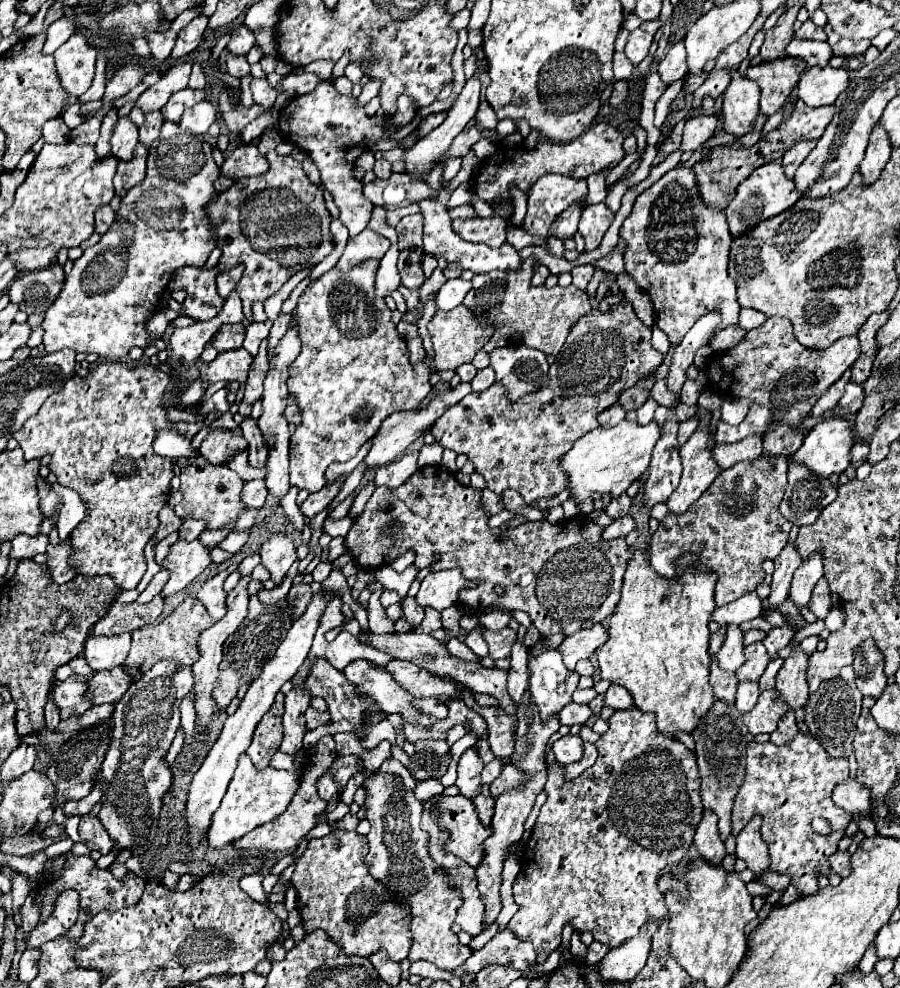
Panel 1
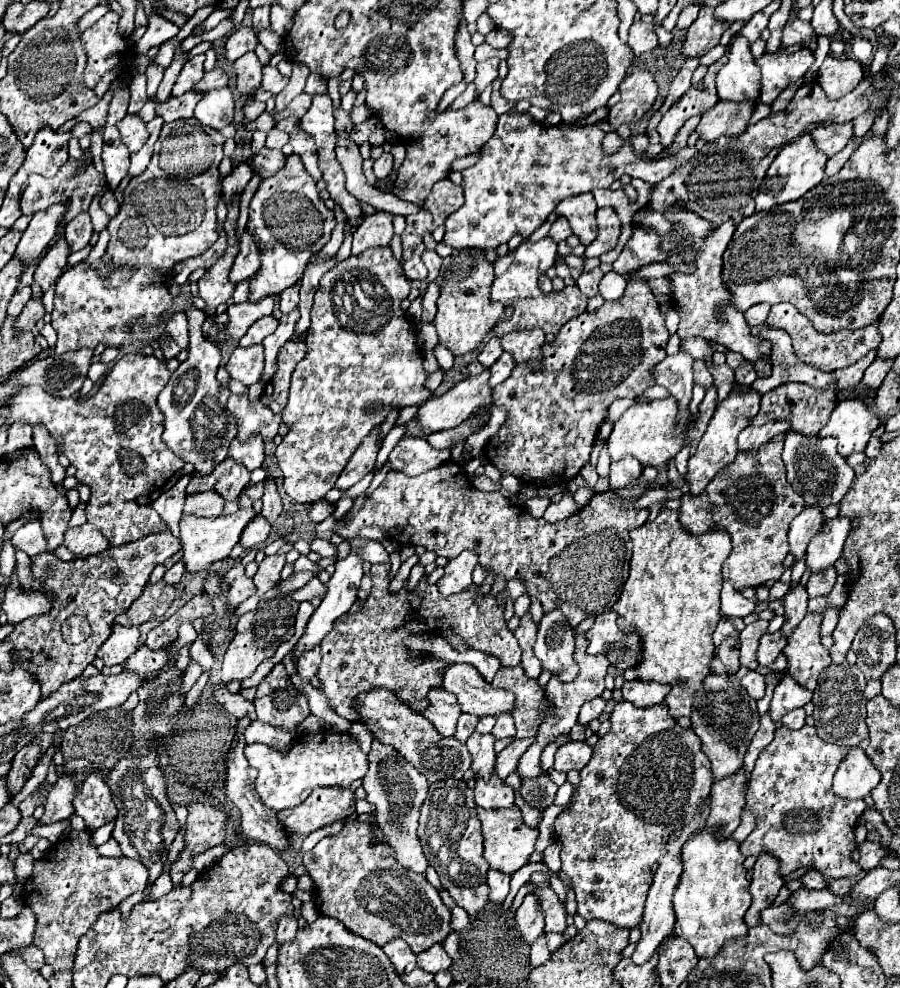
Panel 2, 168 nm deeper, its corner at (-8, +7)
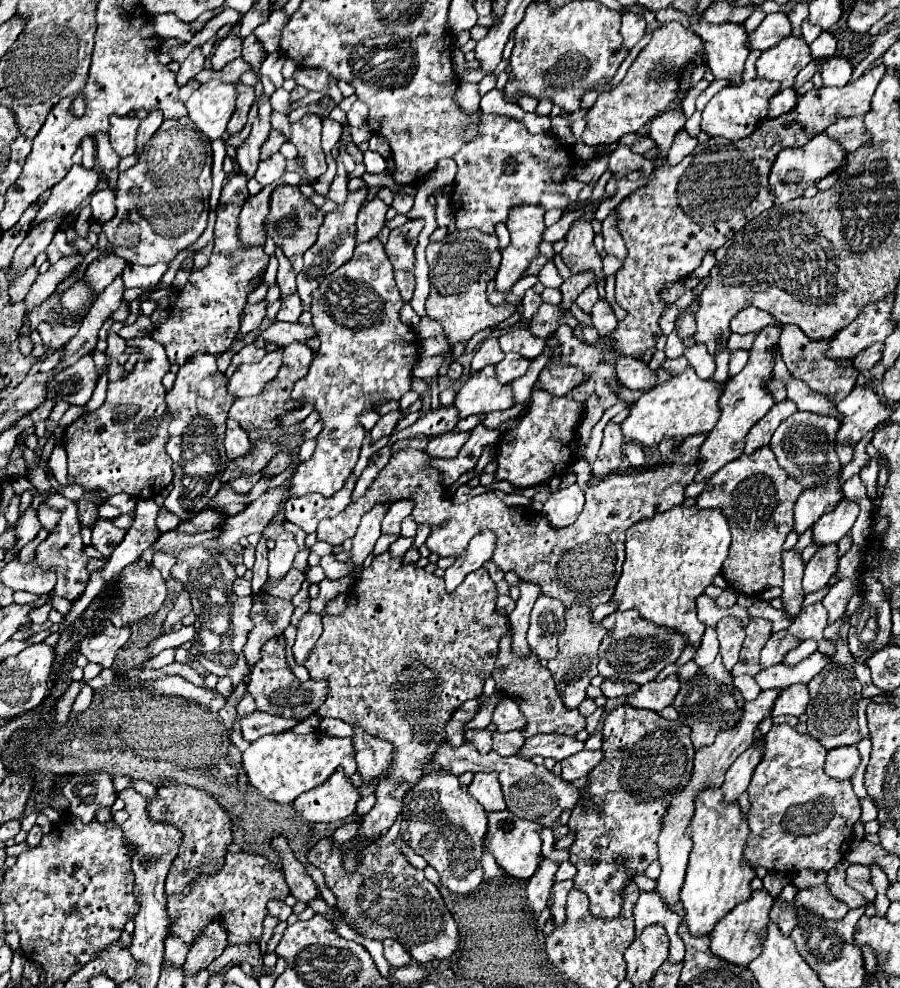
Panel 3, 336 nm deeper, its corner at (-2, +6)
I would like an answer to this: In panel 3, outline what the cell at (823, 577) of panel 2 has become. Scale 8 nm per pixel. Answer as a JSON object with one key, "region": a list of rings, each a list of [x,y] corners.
{"region":[[[828,545],[828,549],[820,549],[820,553],[816,553],[808,561],[804,569],[804,579],[802,579],[804,593],[812,593],[828,585],[828,579],[834,575],[838,565],[836,551],[838,551],[836,545]]]}

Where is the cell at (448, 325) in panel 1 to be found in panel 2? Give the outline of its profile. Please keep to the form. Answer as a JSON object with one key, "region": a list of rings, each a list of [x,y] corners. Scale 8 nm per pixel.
{"region":[[[478,248],[454,250],[448,258],[442,260],[440,274],[436,278],[440,298],[434,326],[438,330],[440,344],[444,344],[454,356],[462,356],[478,348],[480,342],[486,338],[486,334],[494,328],[500,314],[504,312],[502,304],[490,300],[492,280],[494,280],[492,262],[488,262],[484,252]]]}

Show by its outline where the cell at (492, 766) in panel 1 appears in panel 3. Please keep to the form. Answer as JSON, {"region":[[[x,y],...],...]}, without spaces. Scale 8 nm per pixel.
{"region":[[[538,733],[524,741],[524,745],[516,751],[516,757],[532,759],[534,755],[542,755],[542,757],[552,757],[554,761],[562,761],[564,757],[570,757],[580,749],[584,749],[584,743],[580,743],[574,737]]]}

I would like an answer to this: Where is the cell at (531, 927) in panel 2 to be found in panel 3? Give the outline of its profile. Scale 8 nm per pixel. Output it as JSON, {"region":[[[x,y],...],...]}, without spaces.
{"region":[[[544,859],[542,865],[538,867],[538,871],[534,873],[534,877],[530,879],[528,887],[526,887],[526,899],[528,899],[528,905],[530,905],[532,915],[536,919],[542,915],[542,911],[548,905],[550,887],[554,883],[554,873],[556,871],[558,871],[558,865],[552,863],[550,859]]]}

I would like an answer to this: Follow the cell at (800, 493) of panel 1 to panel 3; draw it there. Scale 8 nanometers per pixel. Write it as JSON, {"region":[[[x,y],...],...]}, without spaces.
{"region":[[[796,411],[792,417],[788,417],[772,435],[770,447],[778,459],[778,465],[796,479],[804,489],[814,489],[818,485],[826,485],[828,479],[838,477],[842,471],[842,465],[838,461],[836,449],[834,449],[834,435],[838,429],[838,419],[808,411]]]}

